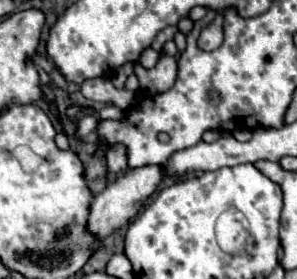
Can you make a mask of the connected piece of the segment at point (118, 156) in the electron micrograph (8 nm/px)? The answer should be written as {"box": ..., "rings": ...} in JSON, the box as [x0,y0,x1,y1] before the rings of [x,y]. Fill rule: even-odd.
{"box":[107,145,128,172],"rings":[[[114,145],[107,153],[108,168],[119,169],[119,172],[125,172],[128,170],[128,164],[126,159],[126,148],[124,145]]]}

